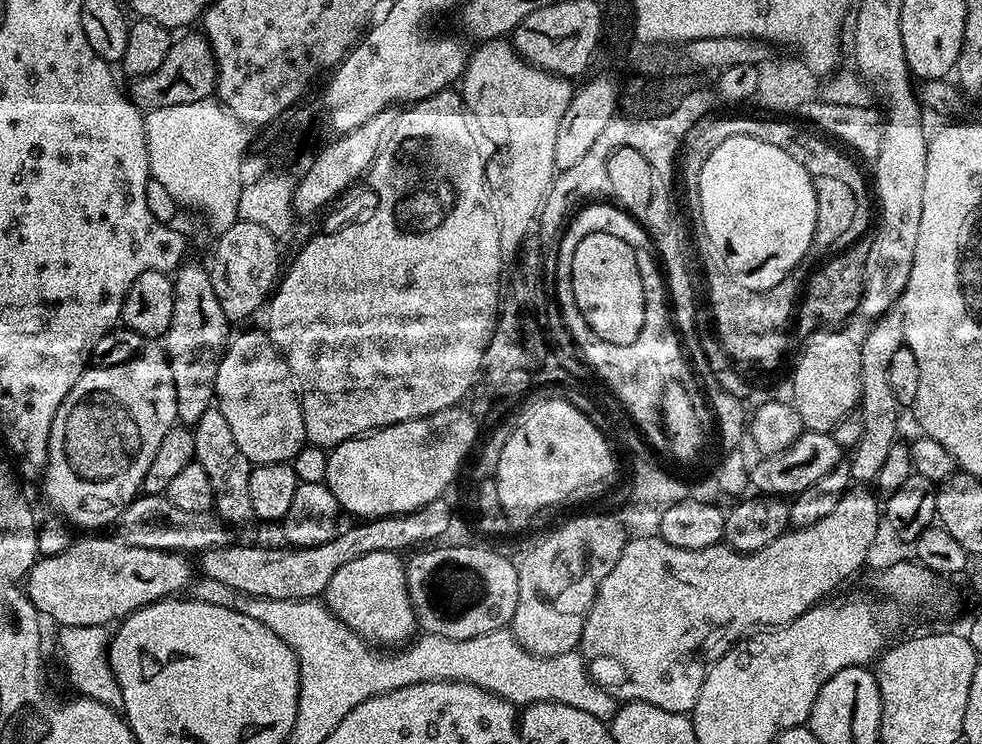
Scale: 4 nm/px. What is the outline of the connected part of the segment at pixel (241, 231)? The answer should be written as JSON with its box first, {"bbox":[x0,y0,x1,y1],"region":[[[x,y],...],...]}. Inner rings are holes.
{"bbox":[208,219,282,322],"region":[[[238,219],[214,241],[216,249],[212,252],[208,277],[214,286],[214,294],[218,294],[218,306],[222,306],[222,314],[226,314],[229,322],[244,320],[267,305],[282,275],[277,237],[255,222]]]}

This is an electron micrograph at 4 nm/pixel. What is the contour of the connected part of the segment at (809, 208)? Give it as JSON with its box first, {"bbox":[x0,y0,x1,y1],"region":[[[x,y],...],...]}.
{"bbox":[700,134,816,292],"region":[[[737,134],[726,138],[700,171],[700,224],[713,243],[713,250],[722,258],[728,275],[755,292],[778,286],[795,270],[801,267],[808,255],[808,247],[814,238],[816,225],[816,195],[812,185],[814,177],[786,150],[770,146],[770,142],[758,142],[754,134]]]}

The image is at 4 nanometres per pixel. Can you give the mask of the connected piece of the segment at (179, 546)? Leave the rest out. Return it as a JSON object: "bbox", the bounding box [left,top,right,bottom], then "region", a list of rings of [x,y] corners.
{"bbox":[118,494,233,554],"region":[[[141,494],[126,506],[126,510],[118,521],[119,539],[127,544],[142,546],[143,548],[157,548],[163,552],[178,552],[181,554],[195,554],[209,552],[212,548],[227,548],[233,543],[229,525],[225,524],[215,511],[191,512],[178,510],[174,502],[170,502],[167,495],[149,496]]]}

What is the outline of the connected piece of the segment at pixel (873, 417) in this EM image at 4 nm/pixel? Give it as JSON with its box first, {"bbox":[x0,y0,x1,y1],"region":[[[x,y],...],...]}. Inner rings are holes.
{"bbox":[850,310,905,482],"region":[[[893,310],[884,313],[873,324],[876,325],[860,340],[862,390],[858,415],[862,418],[862,438],[850,452],[851,479],[856,482],[875,481],[882,470],[882,462],[886,462],[886,454],[890,454],[890,446],[898,440],[896,419],[899,418],[901,409],[894,398],[894,389],[890,386],[890,362],[894,359],[894,353],[905,347],[904,320],[899,311]]]}

